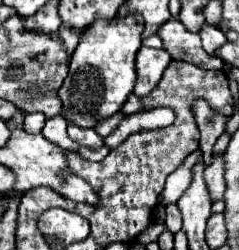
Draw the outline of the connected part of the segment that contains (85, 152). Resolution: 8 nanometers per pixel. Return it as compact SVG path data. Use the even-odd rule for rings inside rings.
M104 145L99 149L90 149L86 146L80 146L78 152L86 158L86 160L94 160L94 162L102 161L110 152L110 149Z

